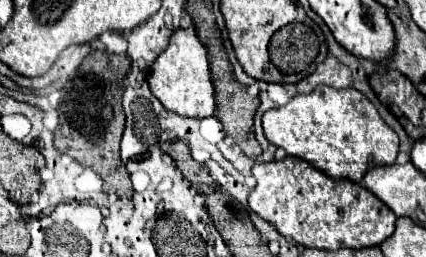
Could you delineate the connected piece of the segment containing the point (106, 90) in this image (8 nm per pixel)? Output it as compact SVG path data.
M91 51L77 69L73 81L61 89L61 103L57 107L59 127L55 129L55 147L71 155L79 165L93 169L103 179L105 193L127 197L133 193L129 173L119 159L119 141L123 135L123 109L121 87L123 77L131 69L127 55L111 55L107 51Z

